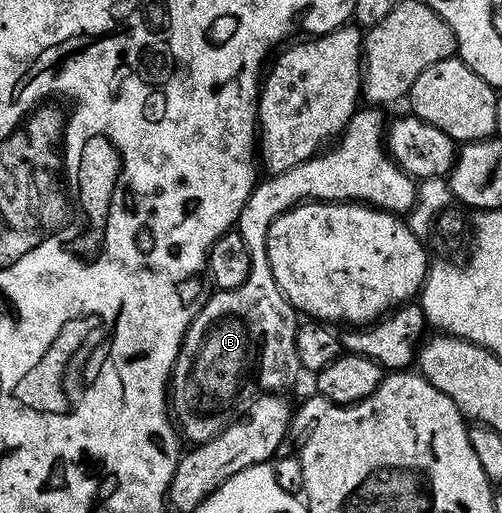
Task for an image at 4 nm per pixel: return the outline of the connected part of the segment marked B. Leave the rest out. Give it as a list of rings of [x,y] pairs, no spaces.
[[[376,106],[361,107],[348,119],[337,148],[330,149],[328,153],[325,151],[317,154],[289,172],[278,172],[264,178],[268,180],[261,179],[249,194],[238,221],[238,231],[244,239],[244,245],[248,247],[250,258],[246,282],[242,282],[242,286],[234,290],[213,291],[213,296],[204,305],[199,305],[172,367],[170,412],[185,441],[192,440],[188,442],[193,445],[205,444],[210,438],[220,435],[257,396],[279,393],[284,390],[280,388],[290,387],[295,382],[296,375],[301,375],[302,369],[296,353],[298,313],[282,294],[278,282],[274,282],[268,261],[268,227],[272,225],[274,218],[305,202],[359,202],[373,208],[383,208],[385,212],[407,214],[412,211],[418,184],[388,155],[386,119],[380,112],[383,111]]]

